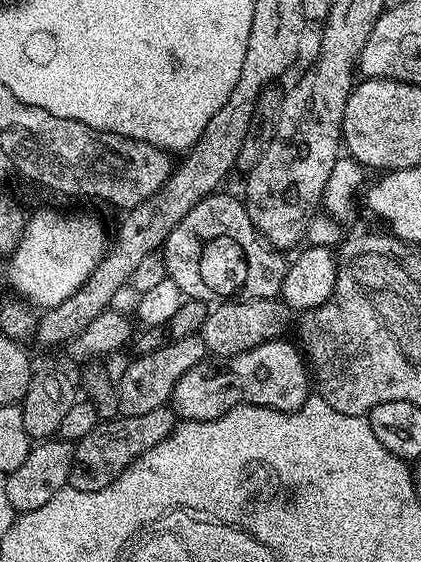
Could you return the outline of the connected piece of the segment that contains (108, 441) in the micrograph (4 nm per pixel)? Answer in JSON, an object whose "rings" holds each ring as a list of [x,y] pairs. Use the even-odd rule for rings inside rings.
{"rings":[[[167,405],[157,407],[157,411],[148,411],[145,415],[112,417],[112,421],[100,420],[89,435],[75,442],[73,467],[67,480],[70,488],[77,491],[101,491],[101,487],[109,487],[113,479],[121,475],[121,471],[128,469],[138,457],[145,455],[149,447],[157,447],[157,443],[169,436],[177,424],[175,410]]]}

